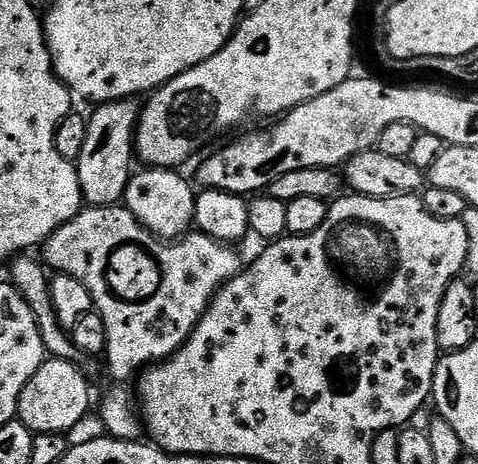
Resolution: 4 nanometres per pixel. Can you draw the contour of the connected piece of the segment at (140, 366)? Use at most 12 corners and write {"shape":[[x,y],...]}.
{"shape":[[88,206],[45,240],[135,379],[192,335],[240,273],[208,234],[152,234]]}

